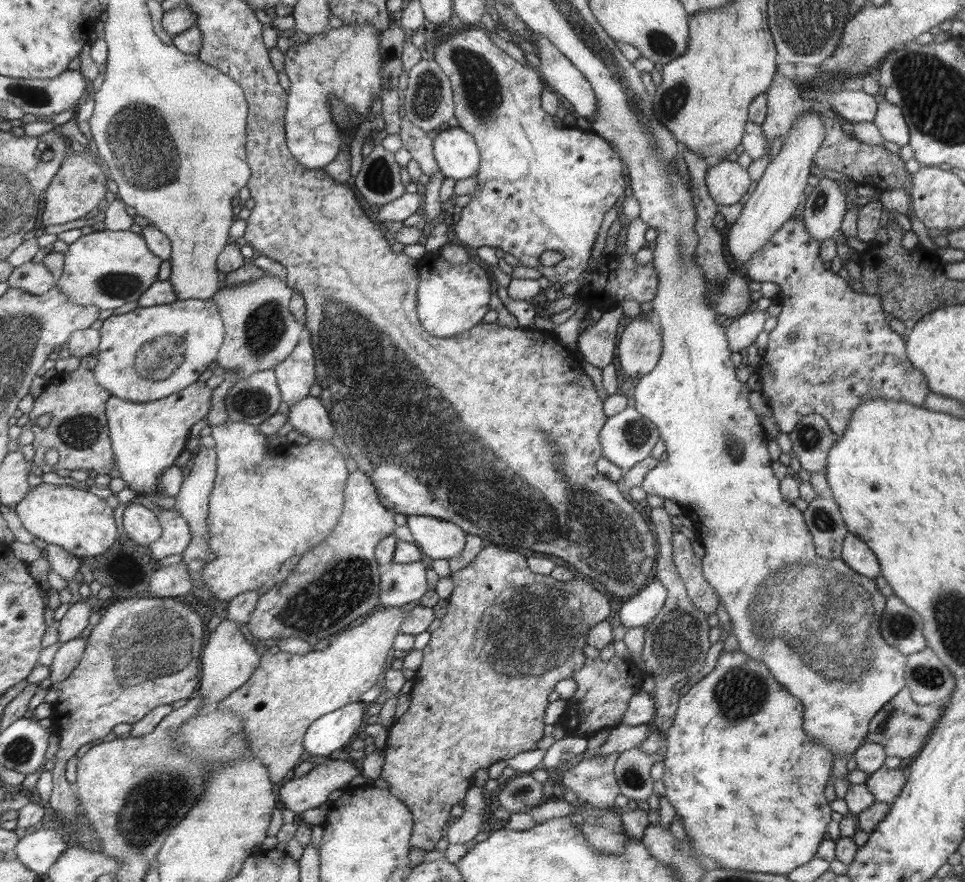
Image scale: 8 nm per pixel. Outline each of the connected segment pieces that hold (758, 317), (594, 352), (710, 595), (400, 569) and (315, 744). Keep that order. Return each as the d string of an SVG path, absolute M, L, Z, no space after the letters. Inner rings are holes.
M756 309L736 319L726 331L730 350L740 352L742 348L747 348L752 342L755 342L758 334L763 331L767 318L766 311Z
M622 306L598 313L595 322L585 323L577 337L577 349L583 360L603 369L614 360L618 340L618 320L623 315Z
M681 532L673 534L673 558L681 578L685 585L693 605L698 610L711 615L720 606L721 600L714 587L706 581L703 574L702 560L694 554L692 540L689 540Z
M420 561L406 565L392 563L382 574L381 604L386 609L418 602L426 592L426 566Z
M353 702L341 709L325 714L309 726L305 734L306 752L314 756L327 756L350 742L364 720L364 704Z

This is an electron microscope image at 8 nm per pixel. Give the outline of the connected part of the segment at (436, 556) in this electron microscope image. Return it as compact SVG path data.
M425 515L410 516L407 519L406 526L413 535L413 543L433 561L450 560L465 548L468 535L456 523Z

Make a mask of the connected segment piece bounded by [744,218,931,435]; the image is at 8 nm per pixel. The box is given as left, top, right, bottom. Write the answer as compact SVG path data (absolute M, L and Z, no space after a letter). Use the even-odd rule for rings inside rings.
M791 218L780 230L768 241L766 247L757 250L756 254L749 260L746 270L744 272L749 274L750 280L756 282L774 282L781 288L778 302L781 304L781 313L777 317L777 325L769 332L766 353L762 355L762 362L757 366L756 373L762 382L761 393L766 395L770 408L772 409L772 420L774 420L780 427L781 432L790 434L798 424L802 417L807 414L817 414L823 416L834 434L844 434L848 428L854 411L863 402L874 400L875 398L893 399L894 402L908 402L916 406L924 406L926 397L929 396L931 390L929 389L929 381L925 374L918 370L913 365L913 361L908 355L908 342L906 337L896 334L890 330L888 320L884 318L884 312L880 308L880 296L864 296L864 294L856 294L846 282L840 282L836 276L832 276L828 270L824 270L824 264L820 257L821 242L813 238L809 234L808 227L805 226L804 219Z

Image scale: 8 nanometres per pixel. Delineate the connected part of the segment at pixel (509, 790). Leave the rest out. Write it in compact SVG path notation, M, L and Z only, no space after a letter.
M530 774L514 776L501 787L499 806L512 815L537 807L546 799L542 786Z

